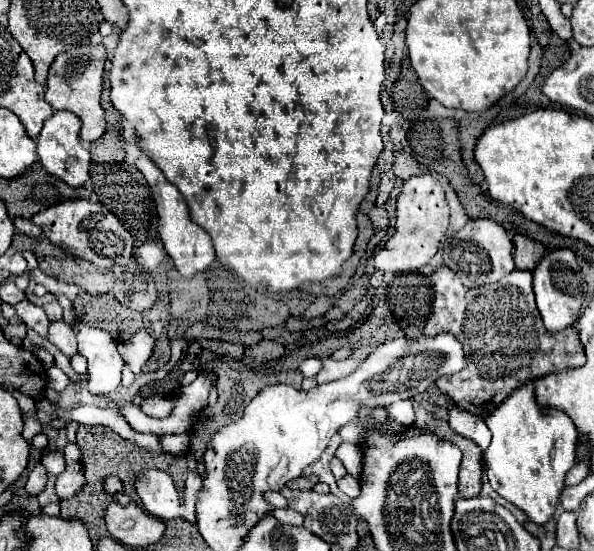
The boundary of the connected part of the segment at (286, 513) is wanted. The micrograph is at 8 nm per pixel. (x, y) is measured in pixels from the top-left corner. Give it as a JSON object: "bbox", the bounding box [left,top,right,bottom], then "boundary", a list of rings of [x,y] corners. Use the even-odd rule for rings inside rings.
{"bbox":[273,508,303,526],"boundary":[[[277,508],[277,510],[273,510],[273,516],[283,524],[293,524],[293,526],[303,524],[303,516],[291,508]]]}

